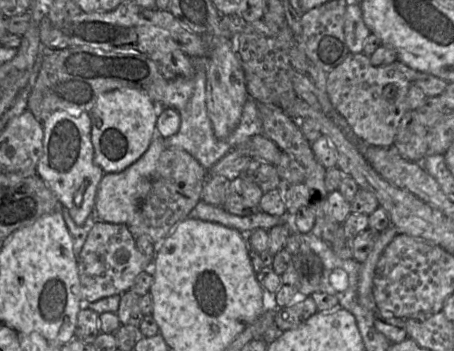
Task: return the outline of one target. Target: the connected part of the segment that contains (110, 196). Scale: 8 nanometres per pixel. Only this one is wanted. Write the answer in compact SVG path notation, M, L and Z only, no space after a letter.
M155 137L146 152L127 169L120 173L104 173L95 199L95 214L99 220L127 226L132 222L141 202L150 191L152 176L160 155L166 148L163 138Z

